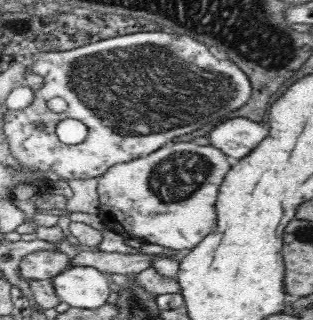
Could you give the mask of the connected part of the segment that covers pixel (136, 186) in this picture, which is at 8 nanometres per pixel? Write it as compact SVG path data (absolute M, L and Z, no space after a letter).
M170 141L145 158L112 166L98 179L99 213L104 225L124 237L139 238L171 250L191 250L203 238L216 232L217 198L232 164L226 154L211 145L203 146L194 141Z

